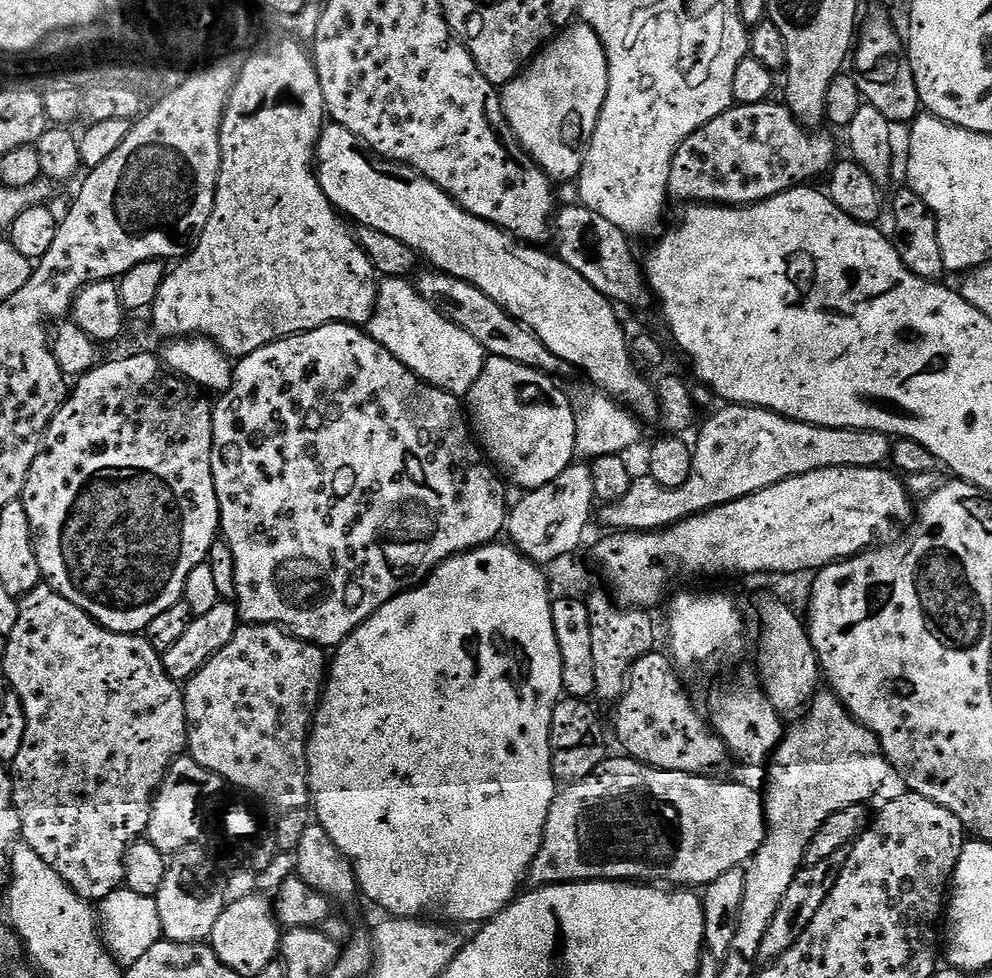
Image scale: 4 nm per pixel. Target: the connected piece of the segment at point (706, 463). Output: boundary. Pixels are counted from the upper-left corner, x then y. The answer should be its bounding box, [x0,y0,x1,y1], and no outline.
[604,404,893,532]

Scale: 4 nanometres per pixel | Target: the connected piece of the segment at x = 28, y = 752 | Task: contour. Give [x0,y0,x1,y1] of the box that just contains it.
[2,586,188,902]

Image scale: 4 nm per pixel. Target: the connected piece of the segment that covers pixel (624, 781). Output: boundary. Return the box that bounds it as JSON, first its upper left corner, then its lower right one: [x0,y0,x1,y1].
[527,755,768,886]

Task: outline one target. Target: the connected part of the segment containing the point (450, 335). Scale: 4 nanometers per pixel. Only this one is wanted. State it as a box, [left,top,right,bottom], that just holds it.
[366,276,484,397]

